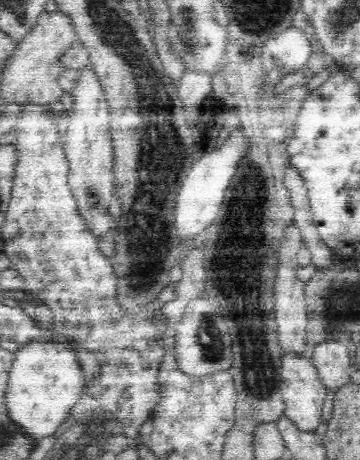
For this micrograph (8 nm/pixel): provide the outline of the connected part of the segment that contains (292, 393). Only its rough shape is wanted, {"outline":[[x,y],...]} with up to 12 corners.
{"outline":[[282,356],[284,416],[301,431],[323,421],[323,386],[313,360]]}

